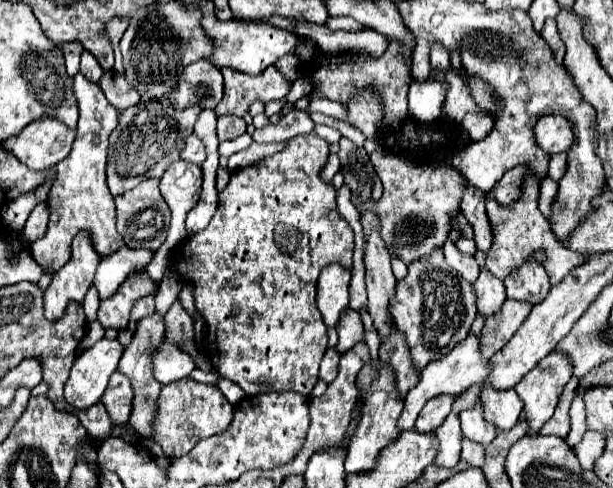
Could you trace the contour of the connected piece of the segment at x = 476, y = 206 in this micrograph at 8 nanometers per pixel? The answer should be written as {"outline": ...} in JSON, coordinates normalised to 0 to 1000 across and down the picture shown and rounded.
{"outline":[[[759,379],[755,404],[752,404],[752,432],[762,445],[762,453],[772,461],[772,490],[778,498],[778,510],[798,514],[801,506],[801,461],[791,436],[791,395],[781,391],[772,379]]]}

